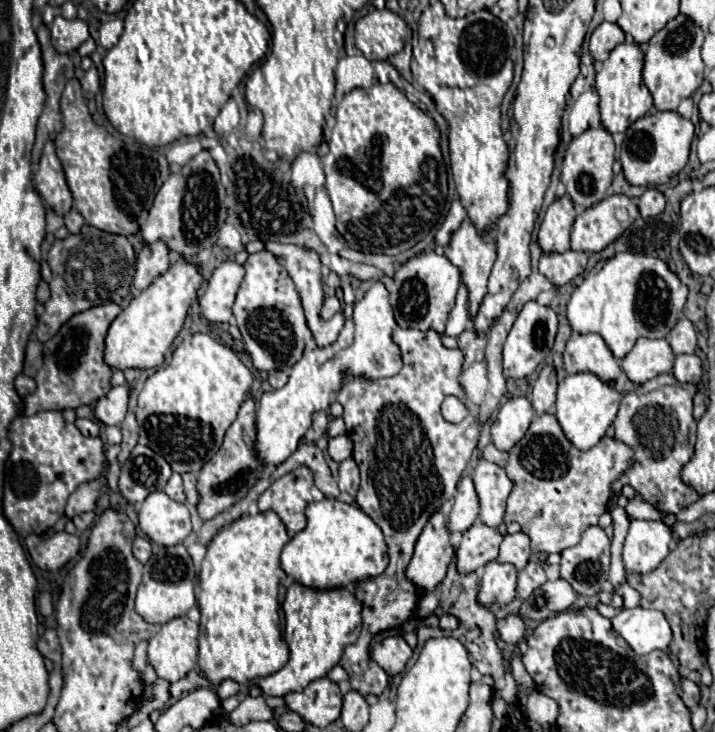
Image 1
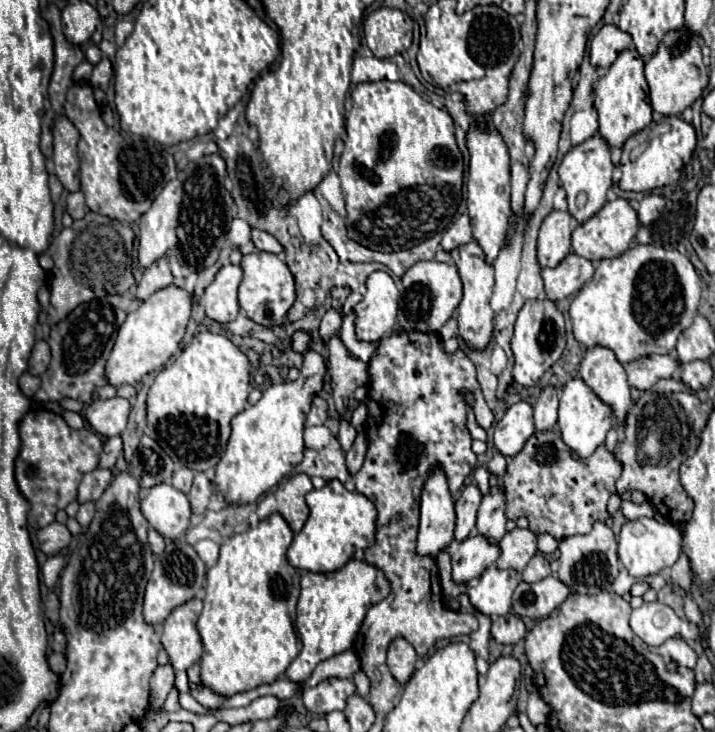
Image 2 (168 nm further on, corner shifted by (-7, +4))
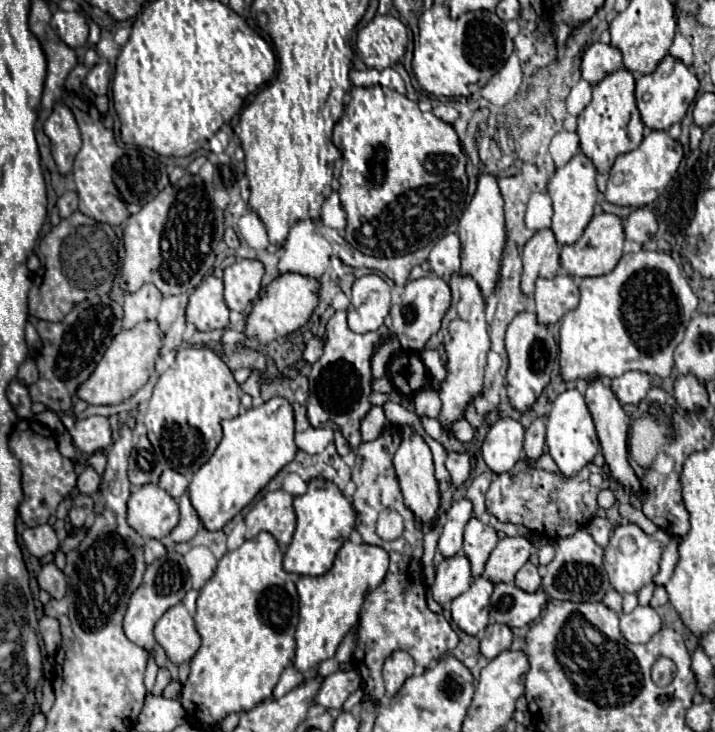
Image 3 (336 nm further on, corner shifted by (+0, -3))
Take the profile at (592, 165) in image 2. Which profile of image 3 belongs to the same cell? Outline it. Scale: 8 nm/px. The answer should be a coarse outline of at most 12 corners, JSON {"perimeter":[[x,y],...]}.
{"perimeter":[[578,153],[548,181],[552,231],[576,243],[598,197],[592,159]]}

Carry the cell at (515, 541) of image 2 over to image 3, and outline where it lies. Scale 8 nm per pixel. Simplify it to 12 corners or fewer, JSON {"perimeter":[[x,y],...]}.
{"perimeter":[[504,537],[490,553],[482,575],[512,583],[528,561],[526,537]]}

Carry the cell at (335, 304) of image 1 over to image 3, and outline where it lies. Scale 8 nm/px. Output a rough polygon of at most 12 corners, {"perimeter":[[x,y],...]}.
{"perimeter":[[312,337],[306,343],[298,370],[322,357],[326,337]]}

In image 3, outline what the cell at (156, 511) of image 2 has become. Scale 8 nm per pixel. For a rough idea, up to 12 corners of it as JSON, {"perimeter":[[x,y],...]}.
{"perimeter":[[158,485],[132,491],[128,525],[164,539],[178,525],[178,503]]}

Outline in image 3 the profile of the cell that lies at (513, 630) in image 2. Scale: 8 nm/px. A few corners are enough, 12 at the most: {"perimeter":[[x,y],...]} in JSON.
{"perimeter":[[490,623],[480,641],[480,653],[494,659],[510,649],[508,625]]}

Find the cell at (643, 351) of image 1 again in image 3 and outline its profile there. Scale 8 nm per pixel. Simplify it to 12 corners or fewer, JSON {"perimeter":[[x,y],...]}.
{"perimeter":[[628,371],[610,381],[620,403],[640,403],[652,375]]}

